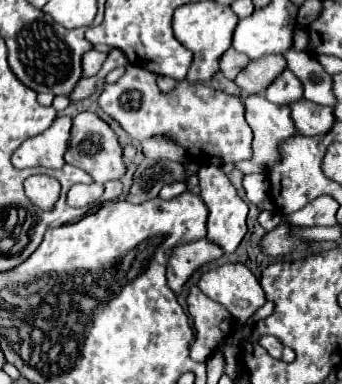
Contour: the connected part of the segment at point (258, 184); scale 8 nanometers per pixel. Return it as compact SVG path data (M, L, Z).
M255 173L255 175L245 175L243 177L243 187L247 191L247 199L253 205L259 205L261 199L269 197L269 179L265 173Z

